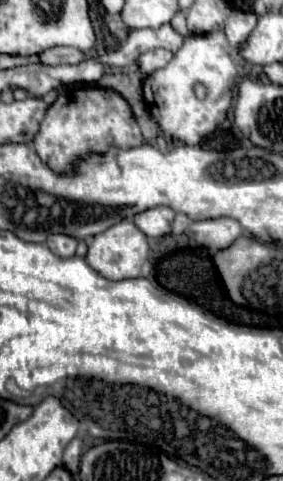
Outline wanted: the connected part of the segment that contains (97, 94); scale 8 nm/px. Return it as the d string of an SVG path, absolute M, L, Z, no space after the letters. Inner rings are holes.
M79 87L69 93L61 93L53 105L49 105L39 133L33 139L37 155L57 171L67 169L77 157L89 151L105 151L107 147L137 147L143 143L143 135L133 117L129 103L113 89L103 87Z

